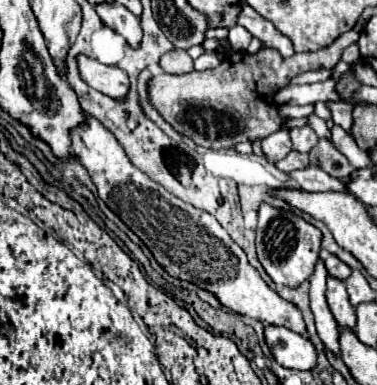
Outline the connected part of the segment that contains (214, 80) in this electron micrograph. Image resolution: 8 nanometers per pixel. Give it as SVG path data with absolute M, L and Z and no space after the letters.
M346 31L334 43L312 53L294 53L290 59L270 51L270 47L260 47L256 53L232 51L226 53L216 69L192 71L186 75L160 73L148 81L148 99L152 107L180 133L190 137L196 145L210 149L228 149L240 141L256 141L282 129L284 119L278 117L278 105L274 103L274 93L288 85L296 73L312 69L334 69L340 61L344 47L358 41L360 33Z

